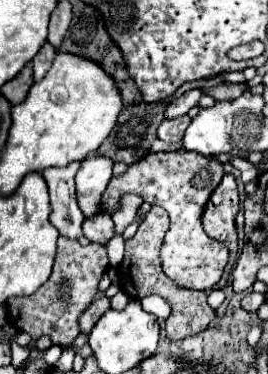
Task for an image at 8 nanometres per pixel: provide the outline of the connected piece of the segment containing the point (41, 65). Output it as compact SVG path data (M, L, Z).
M45 41L43 47L39 49L39 53L33 57L33 71L35 71L37 81L47 73L47 67L51 67L53 57L55 57L55 47L51 47L51 43Z

